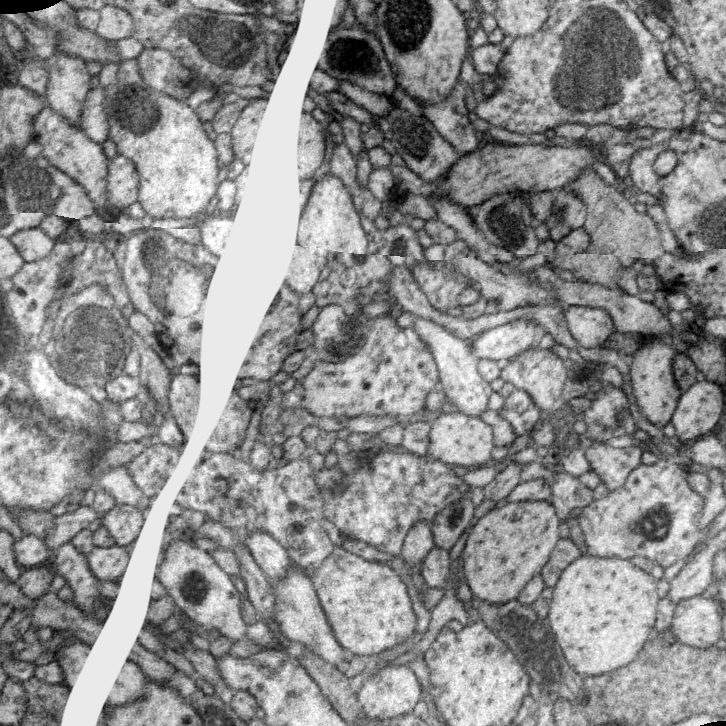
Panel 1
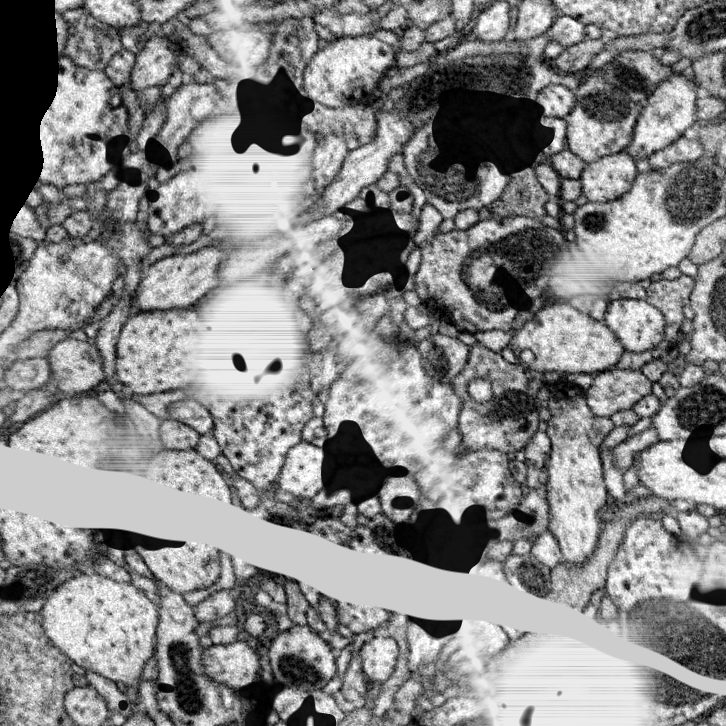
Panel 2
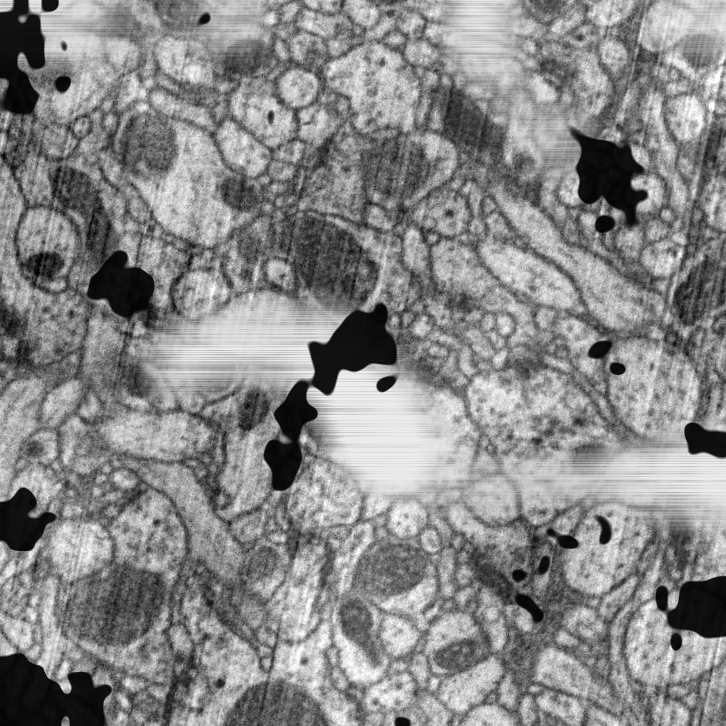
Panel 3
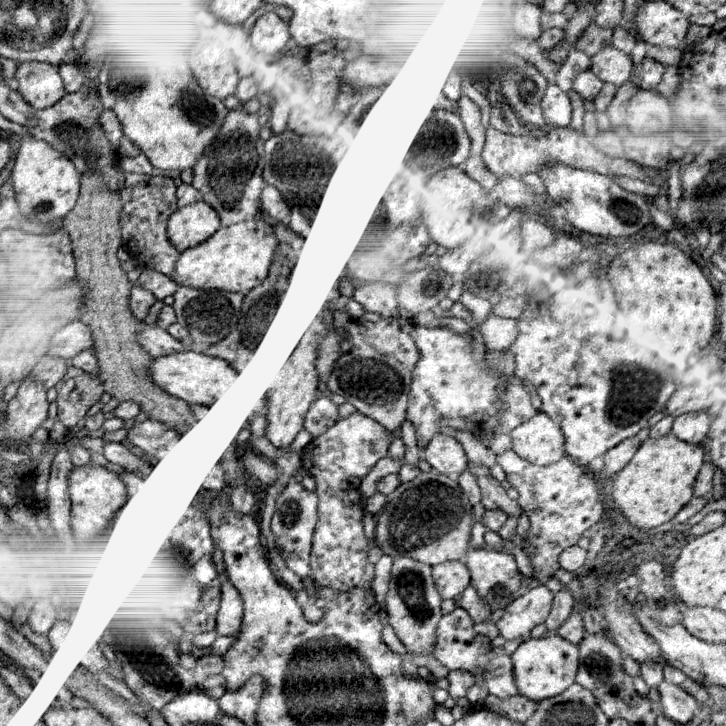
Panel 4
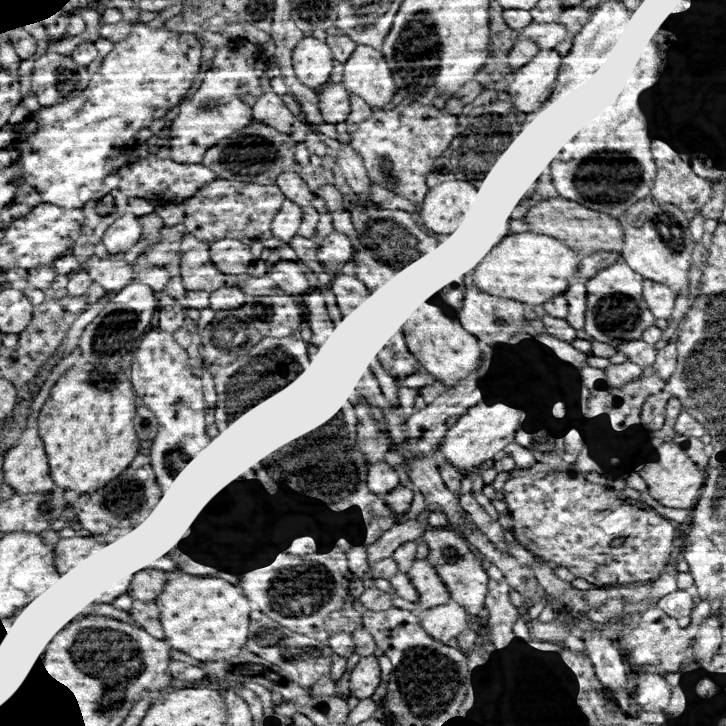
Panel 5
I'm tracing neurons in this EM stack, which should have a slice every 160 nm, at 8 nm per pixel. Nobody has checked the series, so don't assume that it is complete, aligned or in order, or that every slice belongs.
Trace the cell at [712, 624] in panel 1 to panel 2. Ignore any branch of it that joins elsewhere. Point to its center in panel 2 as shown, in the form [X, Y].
[87, 709]

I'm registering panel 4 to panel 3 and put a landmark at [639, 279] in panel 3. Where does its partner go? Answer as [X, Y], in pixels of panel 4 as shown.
[644, 197]

